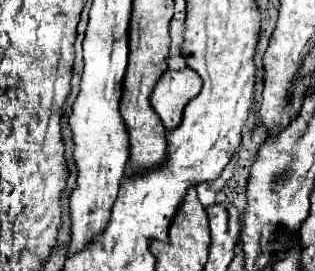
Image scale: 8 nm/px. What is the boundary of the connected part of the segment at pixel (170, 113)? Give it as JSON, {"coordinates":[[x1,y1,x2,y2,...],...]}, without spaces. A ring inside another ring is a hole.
{"coordinates":[[166,70,152,92,152,106,166,130,174,130,182,122,184,106,202,90,200,76,190,70]]}

